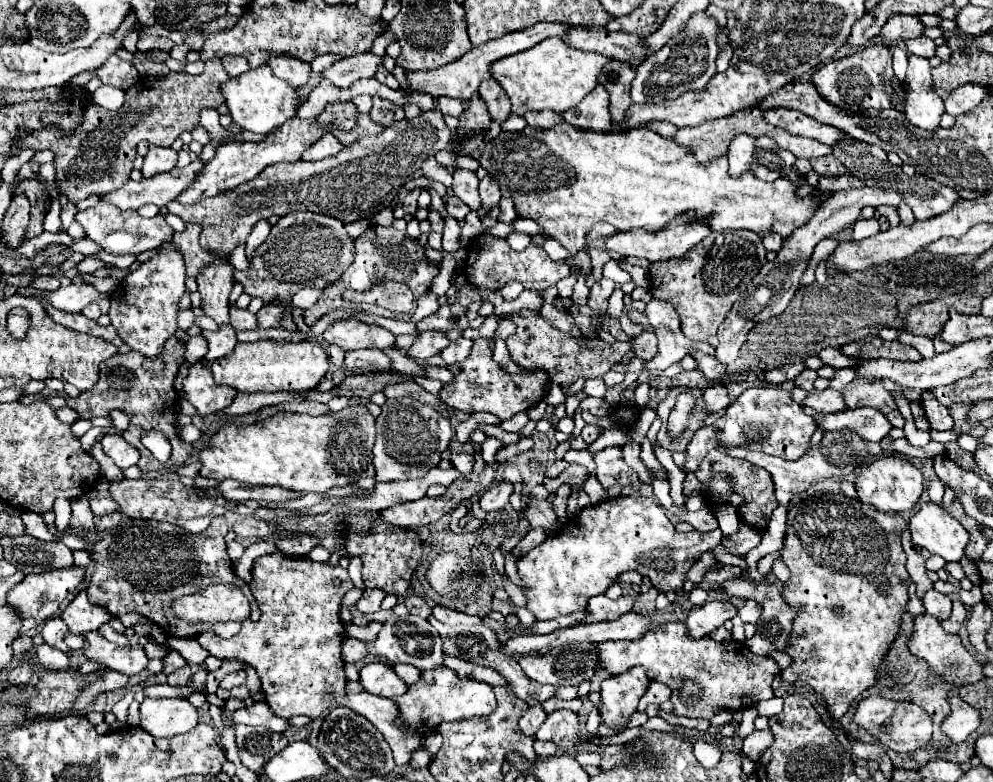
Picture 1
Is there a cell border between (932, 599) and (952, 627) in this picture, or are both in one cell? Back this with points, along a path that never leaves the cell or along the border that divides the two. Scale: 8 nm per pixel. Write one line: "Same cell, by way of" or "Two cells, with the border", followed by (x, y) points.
Two cells, with the border (940, 620), (947, 620), (947, 617), (950, 617), (952, 611), (952, 602)

